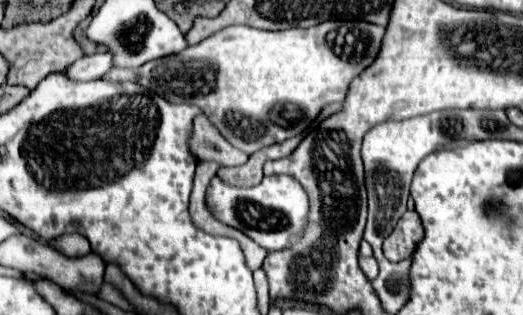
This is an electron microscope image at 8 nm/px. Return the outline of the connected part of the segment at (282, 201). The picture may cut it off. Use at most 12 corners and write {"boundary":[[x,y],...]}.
{"boundary":[[215,176],[205,206],[267,250],[301,236],[309,212],[291,176],[251,188]]}

